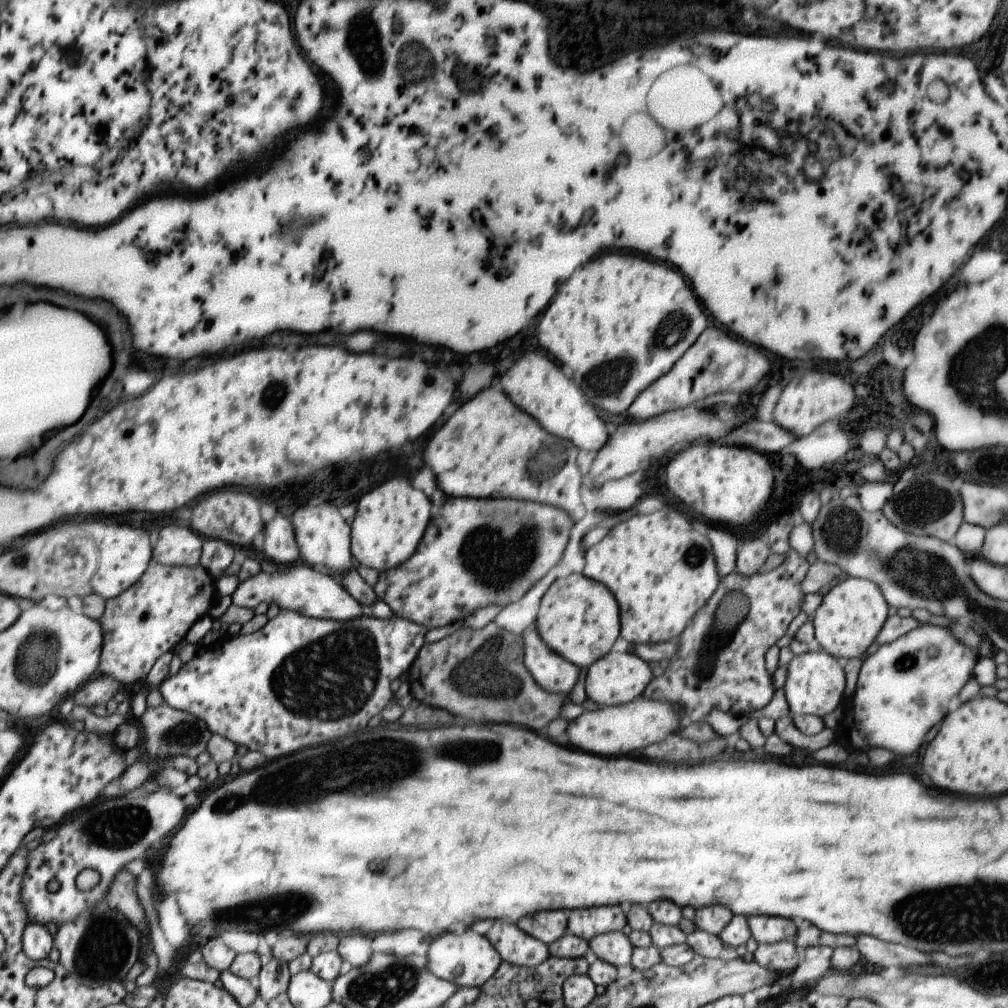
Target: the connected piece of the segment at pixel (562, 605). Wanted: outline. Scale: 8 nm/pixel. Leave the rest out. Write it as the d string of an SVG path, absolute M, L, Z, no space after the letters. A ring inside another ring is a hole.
M581 574L551 582L541 598L534 626L541 641L564 660L586 670L609 653L619 634L619 610L609 590Z

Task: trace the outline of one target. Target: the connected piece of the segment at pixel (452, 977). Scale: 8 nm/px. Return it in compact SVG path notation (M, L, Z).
M465 930L462 934L441 934L435 938L425 952L426 970L439 979L450 981L456 988L483 987L491 980L503 962L485 936L480 936L473 930Z

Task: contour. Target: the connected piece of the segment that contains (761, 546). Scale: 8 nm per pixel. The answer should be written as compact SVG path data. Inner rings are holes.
M753 538L753 540L739 542L734 572L743 577L758 573L770 553L764 538Z

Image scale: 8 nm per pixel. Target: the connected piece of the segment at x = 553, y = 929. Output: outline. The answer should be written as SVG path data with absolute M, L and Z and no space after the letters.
M541 912L539 916L531 916L531 922L529 918L519 920L518 928L547 945L563 936L565 922L568 922L565 912Z

